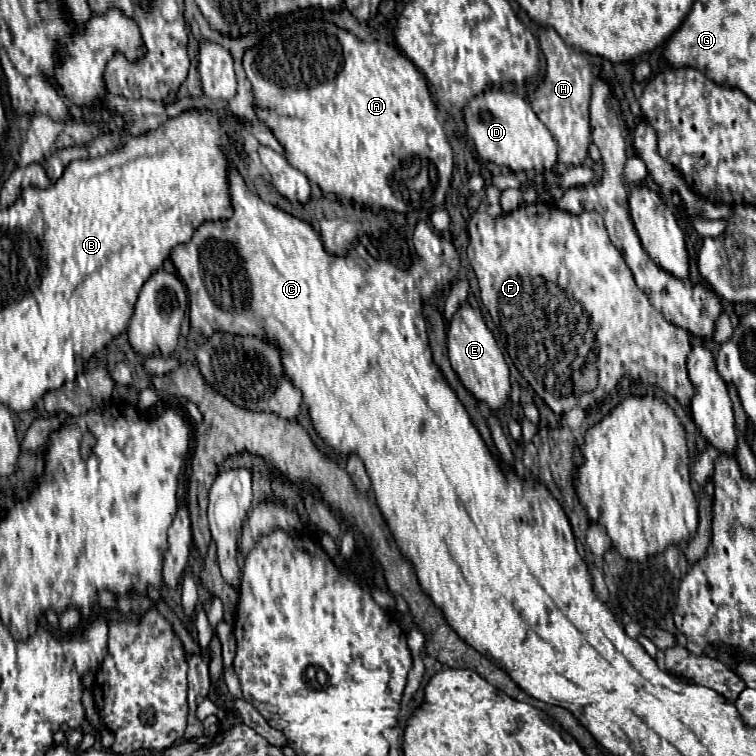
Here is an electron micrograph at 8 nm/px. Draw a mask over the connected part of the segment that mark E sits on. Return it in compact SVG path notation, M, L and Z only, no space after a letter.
M461 305L455 315L449 321L447 329L447 349L449 349L449 361L463 385L475 395L475 399L487 403L493 411L501 409L509 397L509 367L503 359L503 353L499 351L493 333L487 329L483 317L479 311L475 311L471 305Z

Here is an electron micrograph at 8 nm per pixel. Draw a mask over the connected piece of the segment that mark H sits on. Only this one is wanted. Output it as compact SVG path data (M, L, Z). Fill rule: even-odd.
M545 35L543 41L545 41L543 55L547 59L547 71L543 81L529 95L529 103L537 113L537 117L547 125L547 129L555 137L559 163L575 167L581 165L589 155L589 143L591 143L589 99L591 99L591 83L595 81L595 77L591 73L587 59L577 49L567 45L567 53L551 53L553 39L549 41L549 35Z

